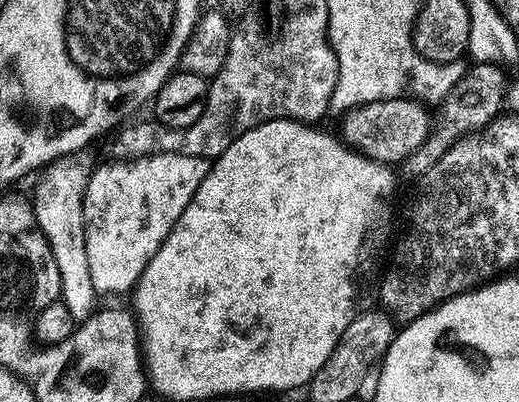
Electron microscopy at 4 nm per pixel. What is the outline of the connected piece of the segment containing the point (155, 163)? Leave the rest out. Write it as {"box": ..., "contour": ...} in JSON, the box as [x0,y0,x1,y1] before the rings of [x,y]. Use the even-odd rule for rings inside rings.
{"box":[82,152,208,295],"contour":[[[155,152],[133,160],[110,160],[107,166],[87,177],[86,190],[82,193],[82,227],[86,237],[86,272],[95,295],[133,291],[148,260],[152,260],[156,248],[188,206],[196,188],[200,188],[200,180],[204,180],[208,169],[207,159],[194,152],[186,153],[190,154]]]}

